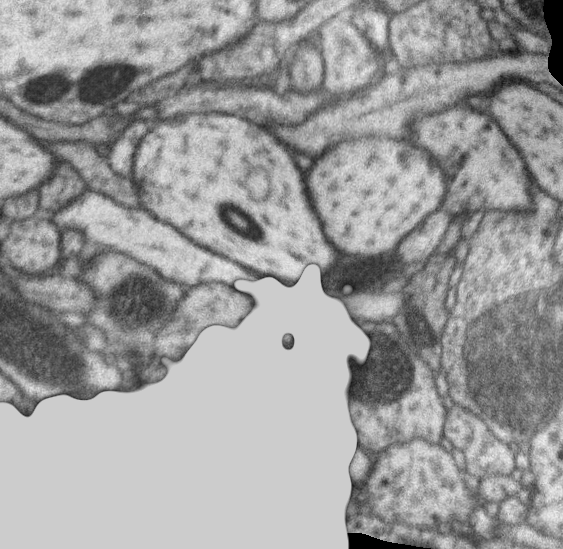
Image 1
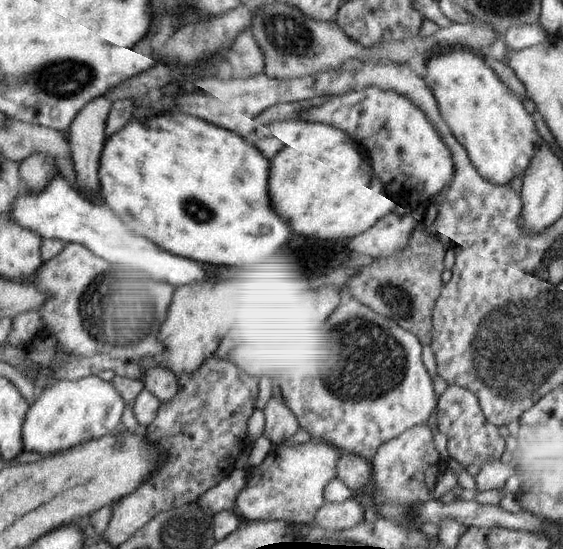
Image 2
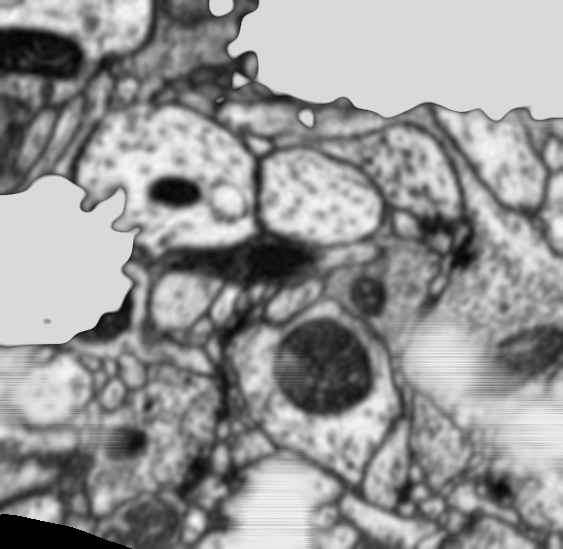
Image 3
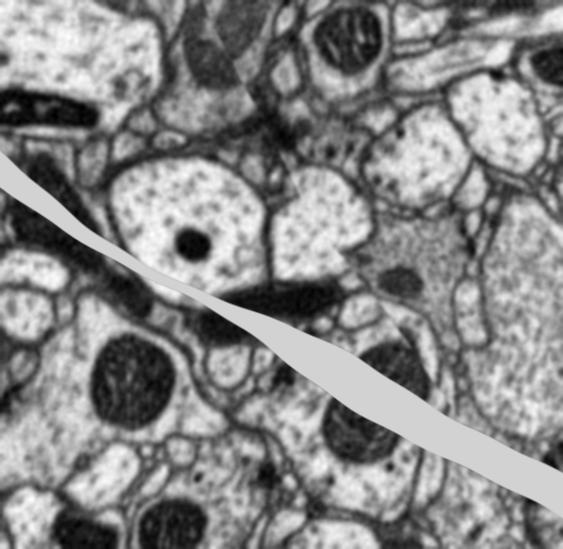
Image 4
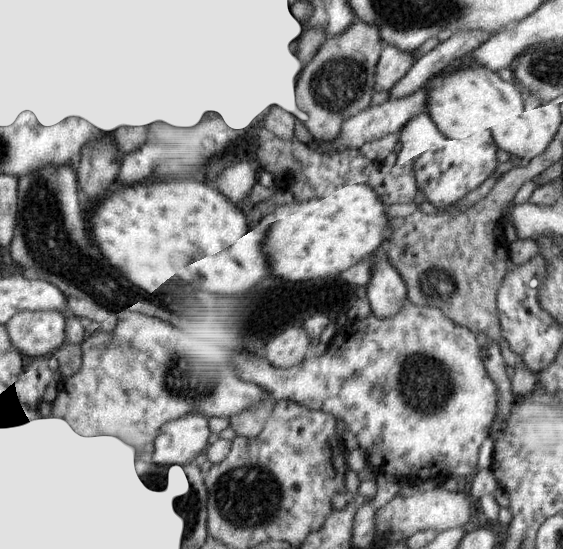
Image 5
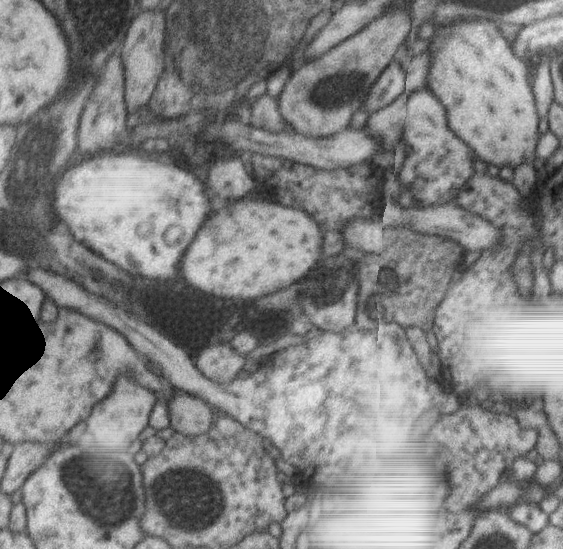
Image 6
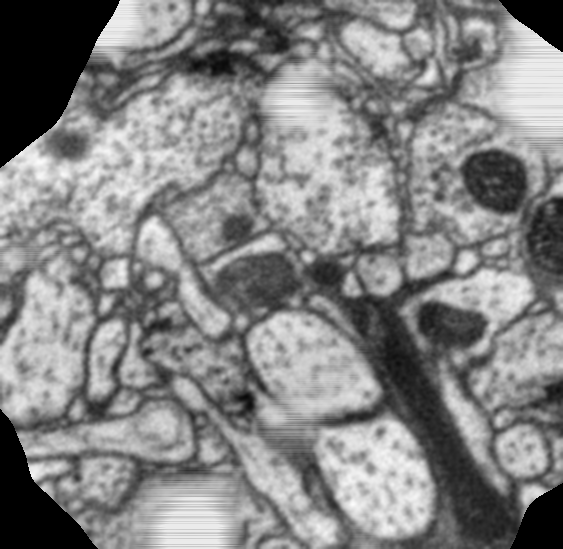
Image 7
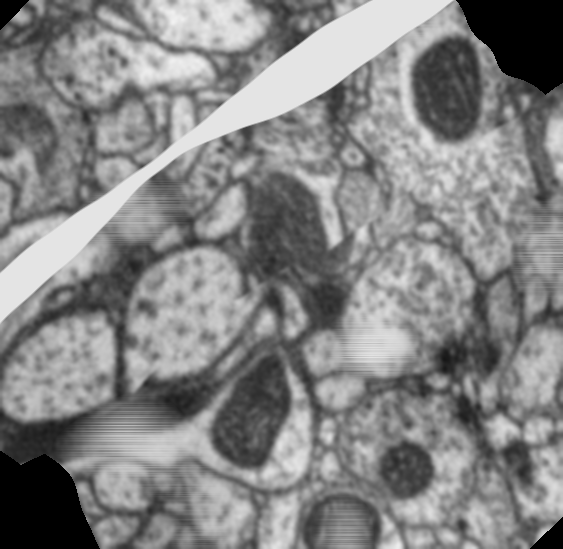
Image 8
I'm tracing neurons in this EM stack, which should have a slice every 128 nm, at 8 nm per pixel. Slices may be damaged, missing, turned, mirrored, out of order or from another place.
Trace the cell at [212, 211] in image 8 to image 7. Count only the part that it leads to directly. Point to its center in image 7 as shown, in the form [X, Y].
[157, 247]

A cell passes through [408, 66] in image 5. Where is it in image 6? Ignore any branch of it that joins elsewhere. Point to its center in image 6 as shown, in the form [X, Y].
[391, 84]

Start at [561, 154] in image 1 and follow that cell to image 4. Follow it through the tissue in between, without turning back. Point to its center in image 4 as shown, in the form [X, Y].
[495, 111]

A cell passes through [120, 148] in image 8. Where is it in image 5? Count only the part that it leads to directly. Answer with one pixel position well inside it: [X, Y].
[340, 83]

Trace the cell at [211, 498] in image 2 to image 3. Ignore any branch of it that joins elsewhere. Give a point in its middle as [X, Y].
[214, 487]

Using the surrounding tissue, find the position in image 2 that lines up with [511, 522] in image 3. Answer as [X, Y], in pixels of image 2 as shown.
[550, 519]

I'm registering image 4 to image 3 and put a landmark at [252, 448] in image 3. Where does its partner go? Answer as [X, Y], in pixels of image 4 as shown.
[291, 508]

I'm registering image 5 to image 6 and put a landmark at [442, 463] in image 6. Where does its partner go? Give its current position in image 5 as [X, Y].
[512, 458]

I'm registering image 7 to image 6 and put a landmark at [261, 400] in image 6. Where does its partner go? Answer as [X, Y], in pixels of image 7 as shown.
[376, 219]

